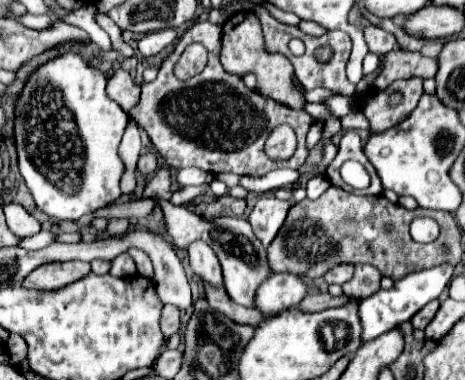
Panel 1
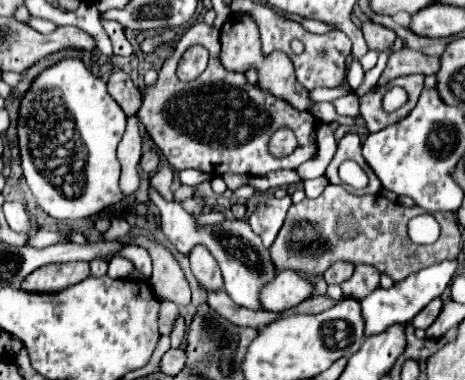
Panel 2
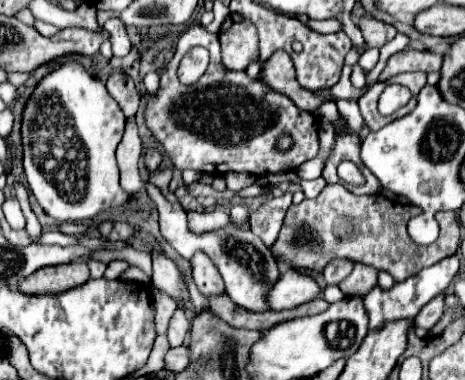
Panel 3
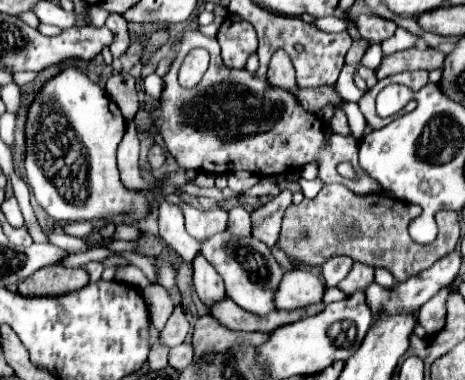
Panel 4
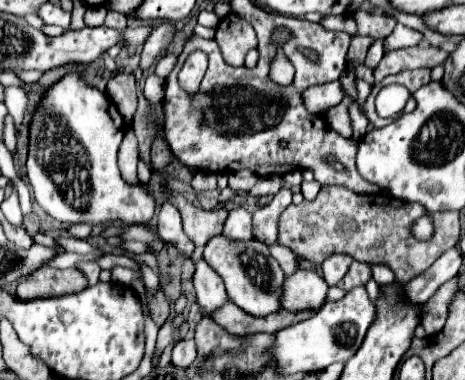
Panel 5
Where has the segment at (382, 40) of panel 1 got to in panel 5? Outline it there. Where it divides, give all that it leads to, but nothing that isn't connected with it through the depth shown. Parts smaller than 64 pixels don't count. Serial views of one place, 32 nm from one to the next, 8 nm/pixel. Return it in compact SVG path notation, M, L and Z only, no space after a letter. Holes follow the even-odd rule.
M358 12L358 14L354 14L354 20L358 24L358 34L360 36L370 36L374 40L390 36L394 26L396 26L396 20L392 20L386 14L380 14L380 12L370 12L370 14L368 12Z

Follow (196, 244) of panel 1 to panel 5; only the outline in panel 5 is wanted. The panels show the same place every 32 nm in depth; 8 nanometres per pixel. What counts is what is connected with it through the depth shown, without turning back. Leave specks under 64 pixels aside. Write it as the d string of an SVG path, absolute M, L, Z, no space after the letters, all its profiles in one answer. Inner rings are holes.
M206 260L196 262L194 288L196 288L198 302L204 308L206 316L212 316L212 312L216 308L220 308L220 304L224 304L228 300L222 278L216 274L216 270Z

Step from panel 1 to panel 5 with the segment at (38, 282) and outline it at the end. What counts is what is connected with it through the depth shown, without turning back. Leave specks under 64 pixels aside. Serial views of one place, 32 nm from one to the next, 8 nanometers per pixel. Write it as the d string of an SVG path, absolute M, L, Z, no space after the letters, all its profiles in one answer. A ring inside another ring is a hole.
M40 268L18 284L16 296L20 296L20 300L32 300L36 296L62 296L68 292L80 292L80 288L86 286L88 280L78 268Z

